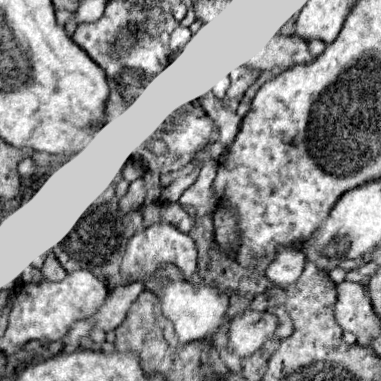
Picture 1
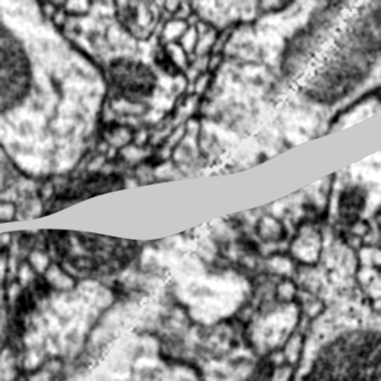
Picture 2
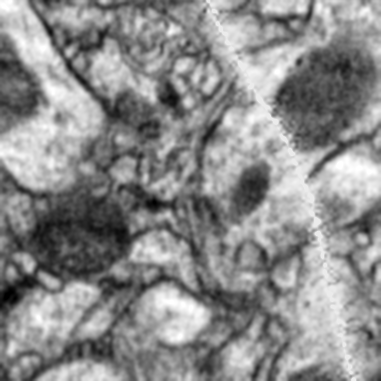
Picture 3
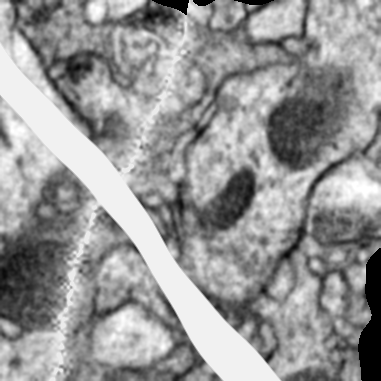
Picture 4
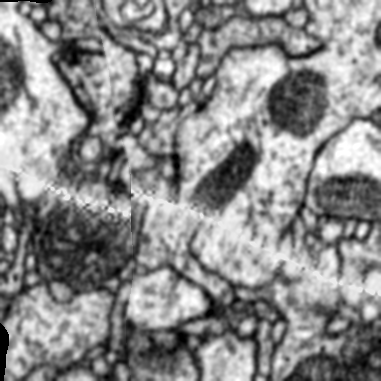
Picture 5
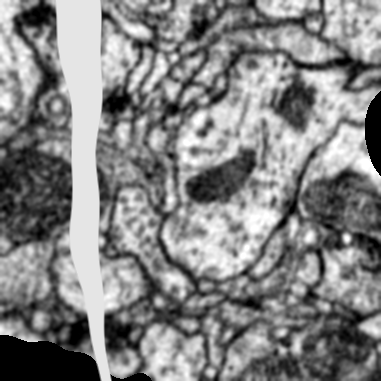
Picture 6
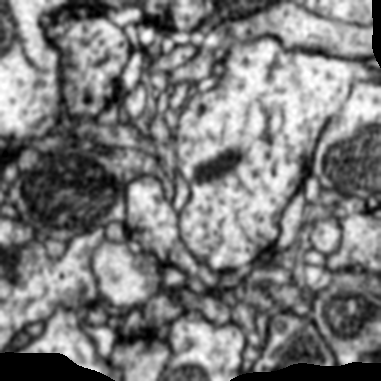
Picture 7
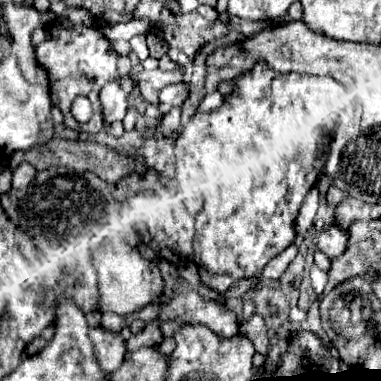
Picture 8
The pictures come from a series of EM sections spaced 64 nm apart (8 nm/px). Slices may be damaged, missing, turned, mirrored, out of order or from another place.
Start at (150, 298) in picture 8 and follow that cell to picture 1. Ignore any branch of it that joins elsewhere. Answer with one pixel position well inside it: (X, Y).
(197, 312)

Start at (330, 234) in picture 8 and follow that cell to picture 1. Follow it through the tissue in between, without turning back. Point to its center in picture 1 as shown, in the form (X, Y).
(356, 315)

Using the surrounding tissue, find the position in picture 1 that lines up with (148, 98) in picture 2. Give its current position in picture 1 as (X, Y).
(167, 137)

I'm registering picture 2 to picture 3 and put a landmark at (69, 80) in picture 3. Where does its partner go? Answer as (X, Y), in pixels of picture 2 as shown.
(60, 46)

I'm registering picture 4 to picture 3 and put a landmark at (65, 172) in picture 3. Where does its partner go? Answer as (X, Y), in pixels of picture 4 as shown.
(25, 216)

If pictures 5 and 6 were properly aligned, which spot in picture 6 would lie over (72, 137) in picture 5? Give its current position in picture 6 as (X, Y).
(40, 95)

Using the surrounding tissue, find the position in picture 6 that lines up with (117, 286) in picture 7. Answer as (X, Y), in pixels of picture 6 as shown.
(68, 291)

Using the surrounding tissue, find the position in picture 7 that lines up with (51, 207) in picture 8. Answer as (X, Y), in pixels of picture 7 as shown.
(55, 192)

